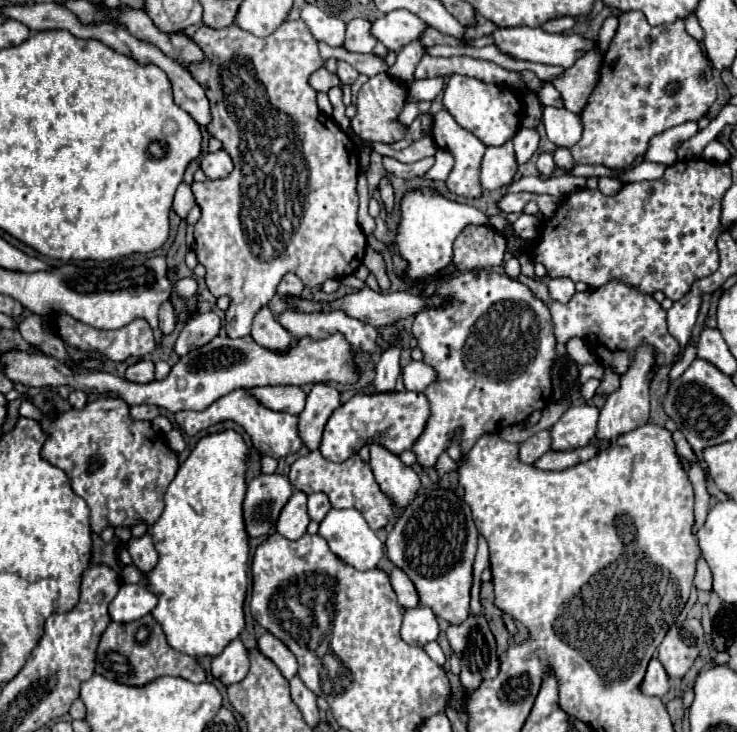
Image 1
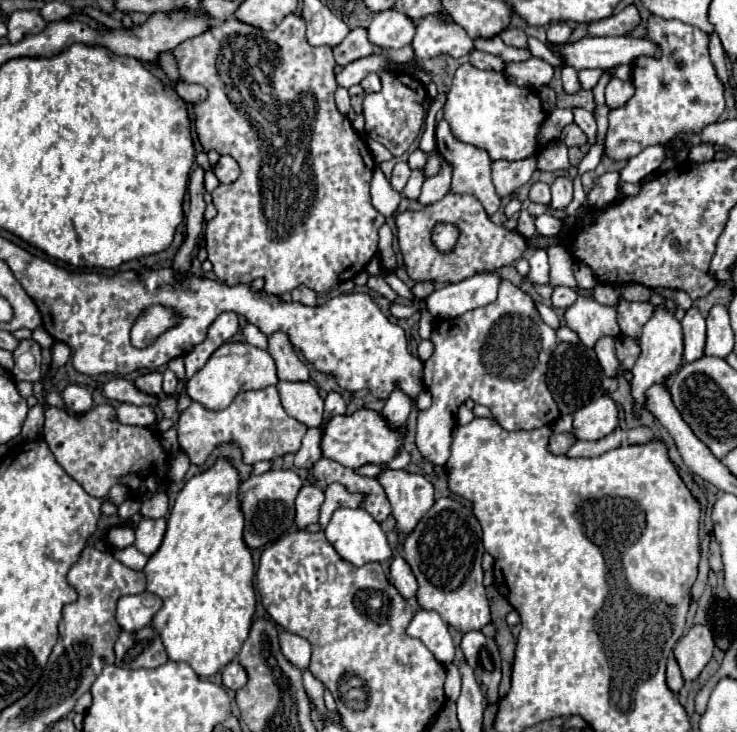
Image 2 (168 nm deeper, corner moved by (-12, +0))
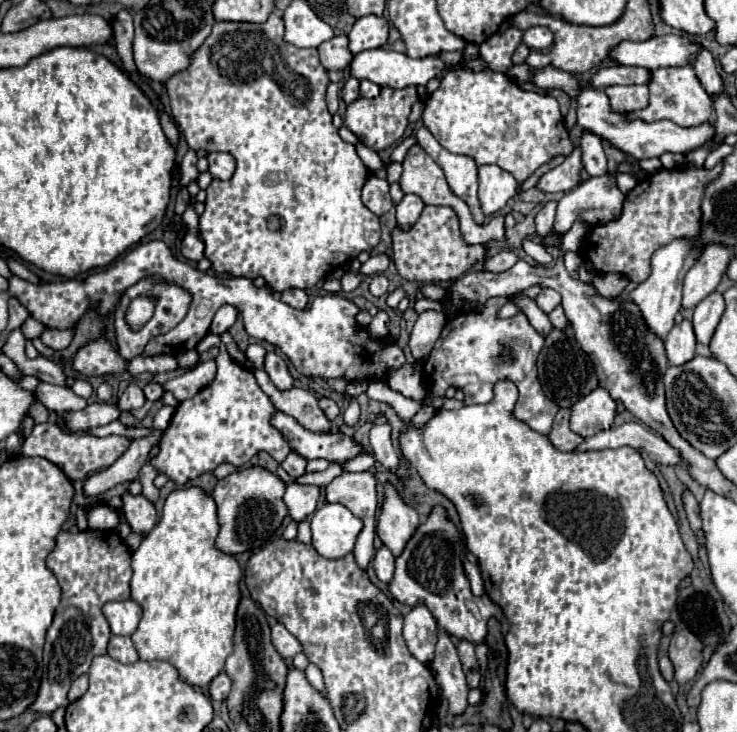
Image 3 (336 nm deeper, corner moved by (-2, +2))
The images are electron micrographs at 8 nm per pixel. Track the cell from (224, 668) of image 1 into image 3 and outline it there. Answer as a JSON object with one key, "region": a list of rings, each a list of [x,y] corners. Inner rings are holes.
{"region":[[[220,672],[220,674],[210,682],[210,696],[212,696],[214,700],[226,700],[228,692],[230,692],[230,678],[228,678],[224,672]]]}

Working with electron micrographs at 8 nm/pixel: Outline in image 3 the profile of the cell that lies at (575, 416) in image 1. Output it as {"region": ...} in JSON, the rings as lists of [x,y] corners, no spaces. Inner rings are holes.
{"region":[[[596,388],[572,406],[570,430],[582,438],[608,430],[616,416],[616,402],[604,388]]]}

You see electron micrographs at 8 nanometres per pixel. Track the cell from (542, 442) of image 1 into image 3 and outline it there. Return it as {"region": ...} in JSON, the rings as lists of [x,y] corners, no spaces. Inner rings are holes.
{"region":[[[566,408],[558,410],[552,430],[548,434],[548,440],[552,442],[552,446],[562,452],[572,452],[578,446],[578,442],[582,442],[582,438],[570,430],[568,418],[570,418],[570,410],[566,410]]]}

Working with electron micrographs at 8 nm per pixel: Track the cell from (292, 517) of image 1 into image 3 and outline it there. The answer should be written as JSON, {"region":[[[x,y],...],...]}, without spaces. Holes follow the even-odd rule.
{"region":[[[290,484],[284,494],[284,502],[288,506],[288,512],[294,522],[302,522],[308,518],[320,500],[320,488],[318,486],[302,486],[302,484]]]}

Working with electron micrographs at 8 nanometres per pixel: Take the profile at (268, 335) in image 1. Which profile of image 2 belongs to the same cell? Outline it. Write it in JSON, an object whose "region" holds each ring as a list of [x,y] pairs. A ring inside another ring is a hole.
{"region":[[[276,332],[268,338],[268,352],[276,362],[280,380],[288,380],[288,382],[306,382],[308,380],[308,368],[296,356],[294,346],[290,344],[290,340],[284,332]]]}

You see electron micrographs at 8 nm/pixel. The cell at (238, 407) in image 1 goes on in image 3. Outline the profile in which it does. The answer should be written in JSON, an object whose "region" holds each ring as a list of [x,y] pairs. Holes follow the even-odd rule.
{"region":[[[224,346],[216,356],[216,364],[218,372],[214,382],[202,388],[194,398],[178,404],[172,422],[162,436],[160,452],[150,460],[158,472],[166,472],[170,480],[178,484],[186,484],[204,472],[212,472],[224,462],[242,466],[260,450],[266,450],[276,462],[282,462],[290,452],[288,442],[270,422],[274,404],[260,390],[252,370],[232,360]]]}

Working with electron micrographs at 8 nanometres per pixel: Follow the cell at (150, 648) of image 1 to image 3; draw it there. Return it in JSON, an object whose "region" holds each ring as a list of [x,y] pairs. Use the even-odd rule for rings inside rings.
{"region":[[[112,636],[108,642],[108,656],[112,656],[122,664],[130,664],[138,660],[138,652],[130,636]]]}

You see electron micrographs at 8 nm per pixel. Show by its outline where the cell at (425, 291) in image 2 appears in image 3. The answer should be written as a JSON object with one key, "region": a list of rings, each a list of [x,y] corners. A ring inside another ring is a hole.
{"region":[[[424,284],[420,292],[422,292],[422,296],[426,296],[430,300],[440,300],[446,294],[446,290],[442,286],[436,286],[436,284]]]}

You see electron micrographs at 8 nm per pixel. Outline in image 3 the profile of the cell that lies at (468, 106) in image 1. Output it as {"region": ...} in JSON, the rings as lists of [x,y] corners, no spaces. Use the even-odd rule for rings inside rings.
{"region":[[[448,70],[442,76],[440,88],[426,100],[422,120],[446,150],[466,154],[478,166],[496,164],[514,174],[518,182],[524,182],[552,156],[570,154],[574,148],[558,102],[552,96],[522,90],[506,74],[492,70]]]}

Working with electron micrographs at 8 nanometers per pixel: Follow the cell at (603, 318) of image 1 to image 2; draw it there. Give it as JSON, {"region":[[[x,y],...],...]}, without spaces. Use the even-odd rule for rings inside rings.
{"region":[[[622,300],[618,306],[618,324],[624,336],[640,338],[642,326],[652,316],[652,306],[646,302],[628,302]]]}

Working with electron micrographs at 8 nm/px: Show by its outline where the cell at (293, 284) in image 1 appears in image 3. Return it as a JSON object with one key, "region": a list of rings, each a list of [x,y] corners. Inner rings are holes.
{"region":[[[292,288],[292,290],[284,290],[284,292],[282,292],[282,302],[290,304],[292,308],[306,308],[308,296],[306,296],[304,290],[296,290],[296,288]]]}

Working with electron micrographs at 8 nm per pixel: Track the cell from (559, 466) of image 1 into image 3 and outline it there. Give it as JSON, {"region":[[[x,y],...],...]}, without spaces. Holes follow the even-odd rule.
{"region":[[[626,422],[618,428],[610,428],[604,432],[598,432],[592,438],[586,438],[576,450],[602,450],[602,448],[620,448],[620,446],[632,446],[644,454],[648,454],[658,464],[680,464],[678,450],[670,448],[662,436],[656,436],[648,428],[644,428],[638,422]]]}

